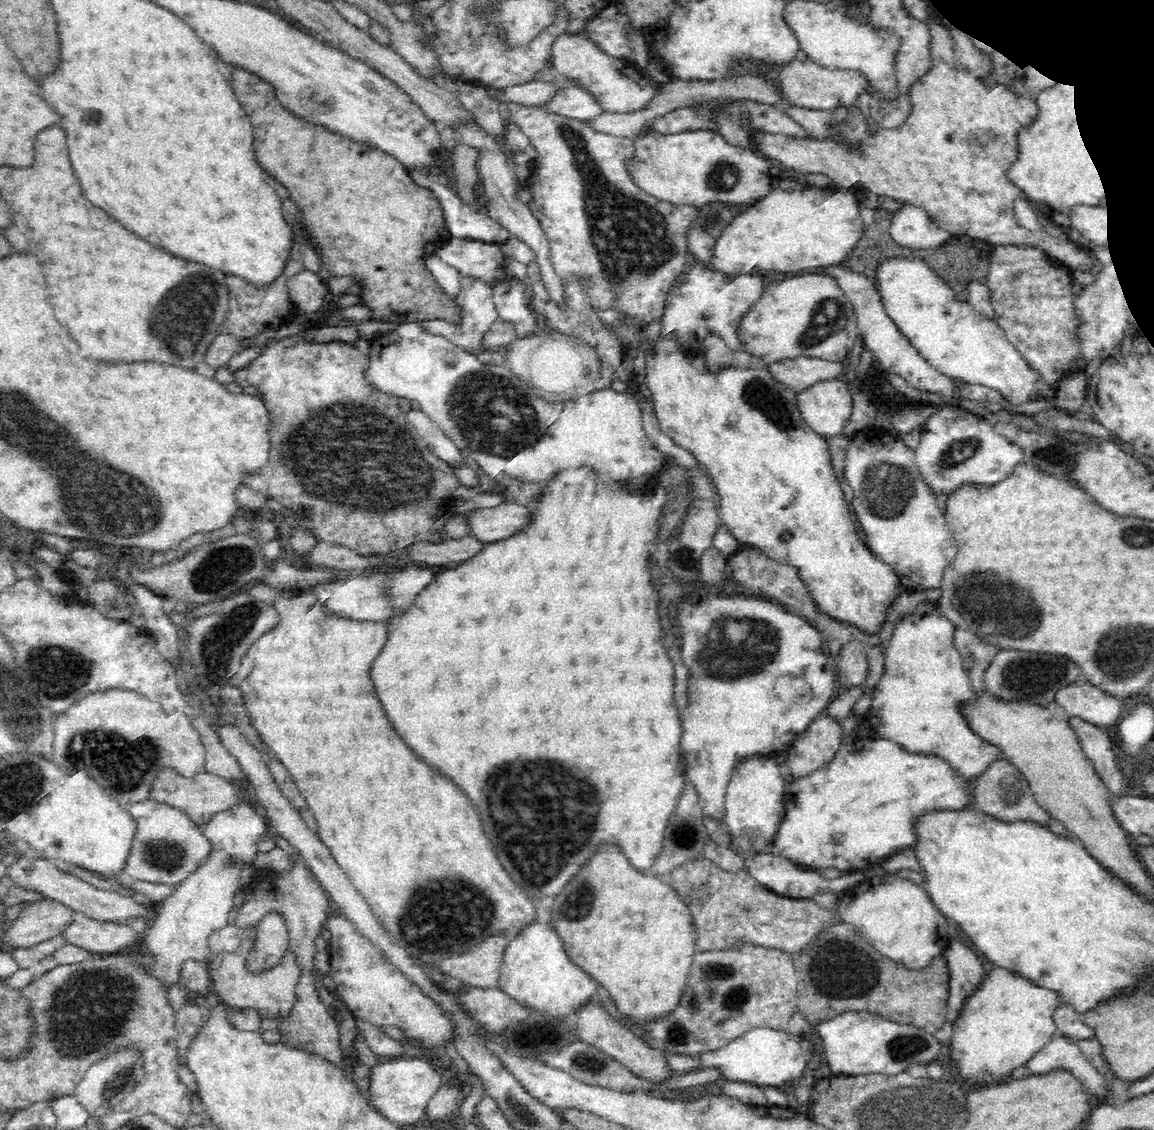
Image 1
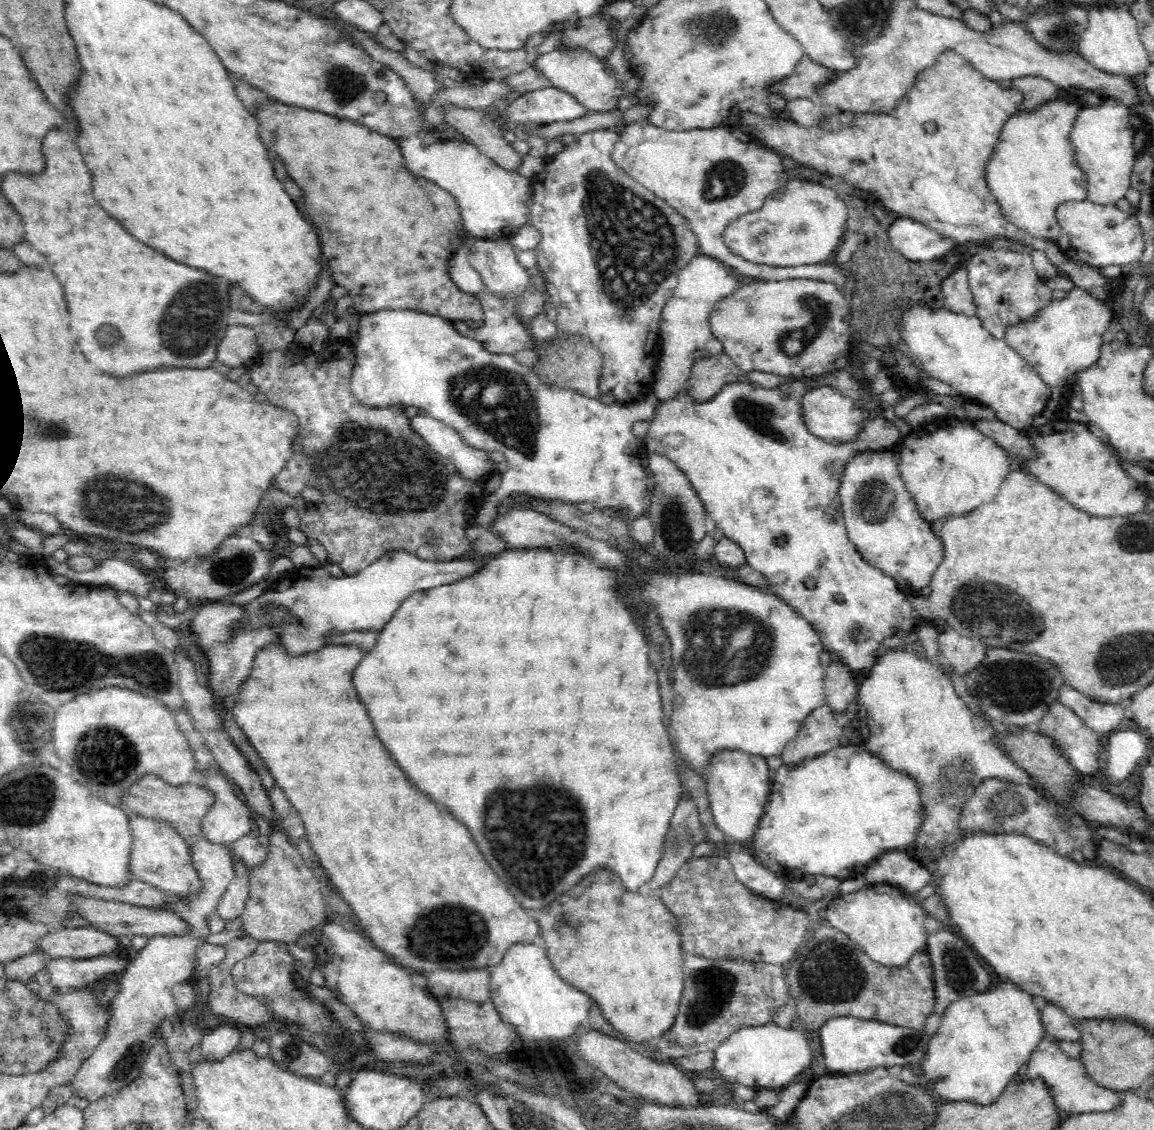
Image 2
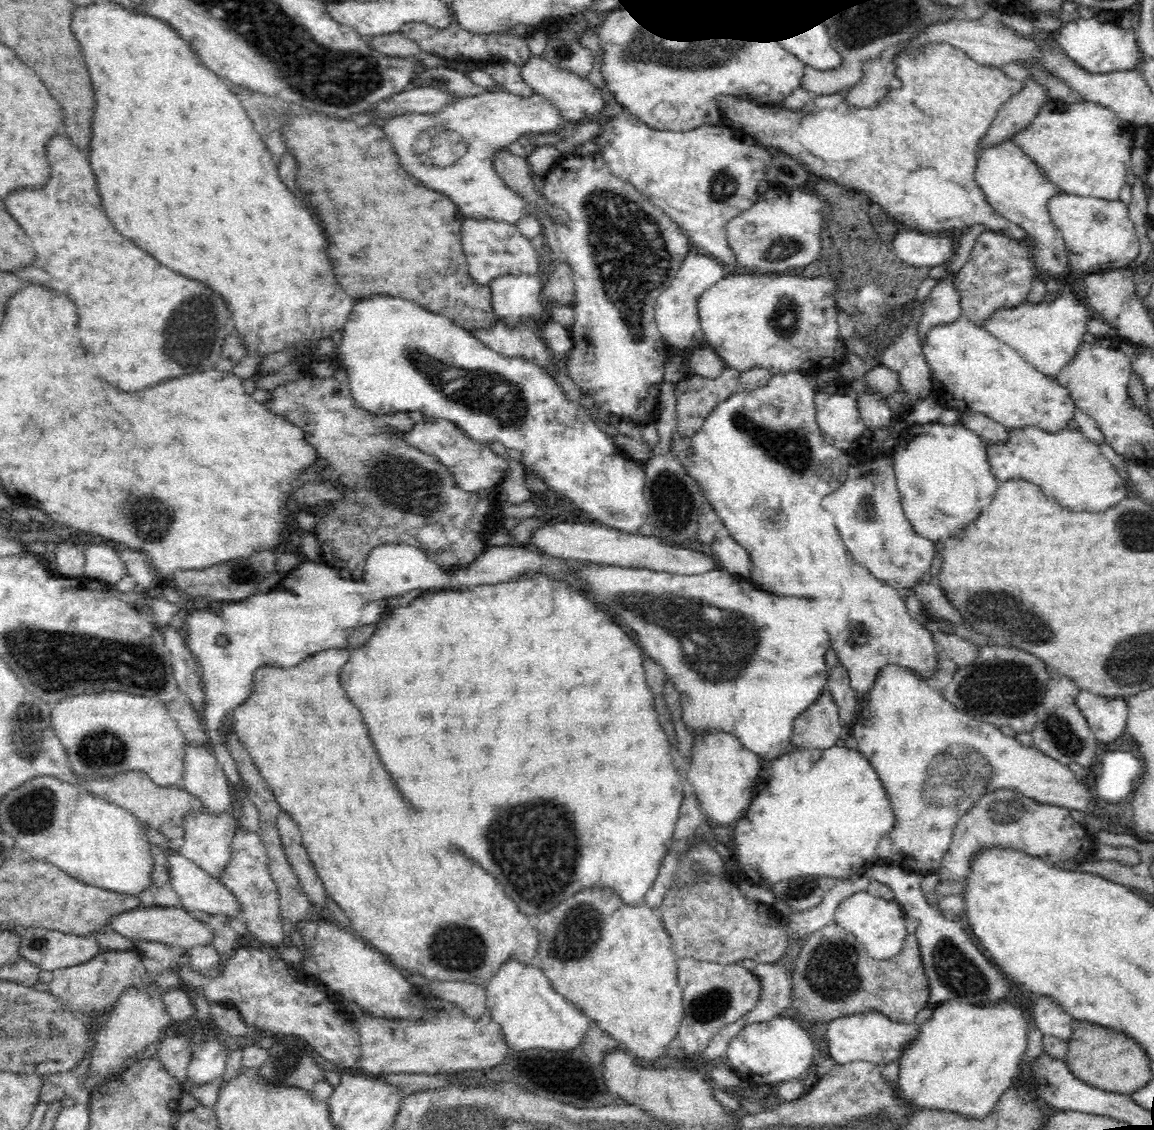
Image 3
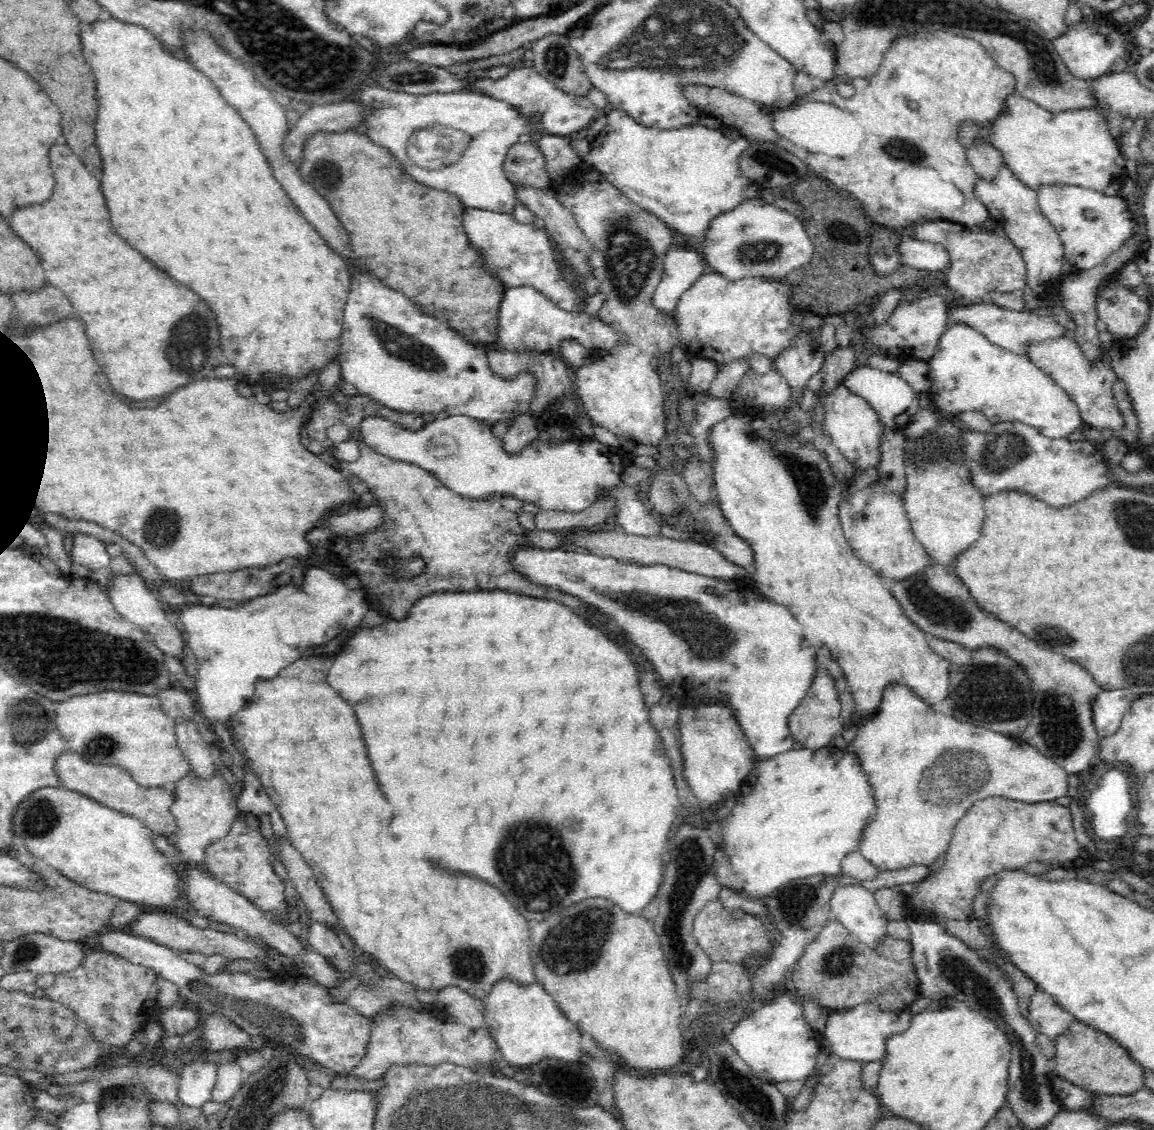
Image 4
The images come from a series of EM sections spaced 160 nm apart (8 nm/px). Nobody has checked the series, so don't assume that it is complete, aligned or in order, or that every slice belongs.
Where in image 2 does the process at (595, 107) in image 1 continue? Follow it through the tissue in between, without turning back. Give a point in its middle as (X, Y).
(545, 106)

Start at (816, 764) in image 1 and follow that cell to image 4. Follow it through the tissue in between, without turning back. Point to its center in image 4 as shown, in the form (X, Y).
(816, 723)

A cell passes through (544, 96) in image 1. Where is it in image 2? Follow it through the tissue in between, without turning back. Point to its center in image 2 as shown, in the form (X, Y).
(481, 98)

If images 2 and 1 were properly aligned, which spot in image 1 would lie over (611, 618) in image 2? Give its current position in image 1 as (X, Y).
(617, 614)

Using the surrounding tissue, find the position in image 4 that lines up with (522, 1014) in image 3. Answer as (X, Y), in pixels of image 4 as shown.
(522, 1014)

